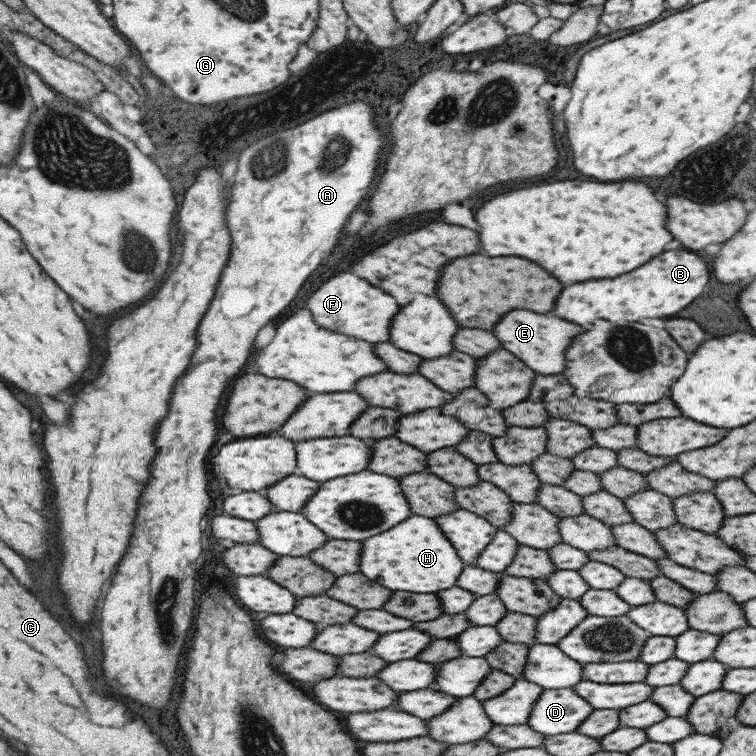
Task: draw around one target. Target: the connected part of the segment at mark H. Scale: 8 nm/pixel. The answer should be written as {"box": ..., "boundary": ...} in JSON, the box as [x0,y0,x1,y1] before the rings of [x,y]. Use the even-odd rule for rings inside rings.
{"box":[359,516,464,594],"boundary":[[[409,516],[397,526],[363,542],[359,572],[389,590],[405,590],[417,594],[445,590],[455,584],[464,565],[443,535],[432,518]]]}

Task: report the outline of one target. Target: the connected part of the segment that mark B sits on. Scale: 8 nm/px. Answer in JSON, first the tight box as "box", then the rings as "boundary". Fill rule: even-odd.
{"box":[553,250,709,326],"boundary":[[[669,250],[661,252],[651,262],[645,262],[645,266],[639,266],[637,270],[621,274],[619,278],[589,280],[563,288],[553,306],[553,314],[581,326],[593,324],[597,318],[619,324],[621,320],[641,322],[643,318],[665,318],[683,310],[691,300],[695,300],[703,292],[707,280],[709,268],[699,256],[681,250]]]}

